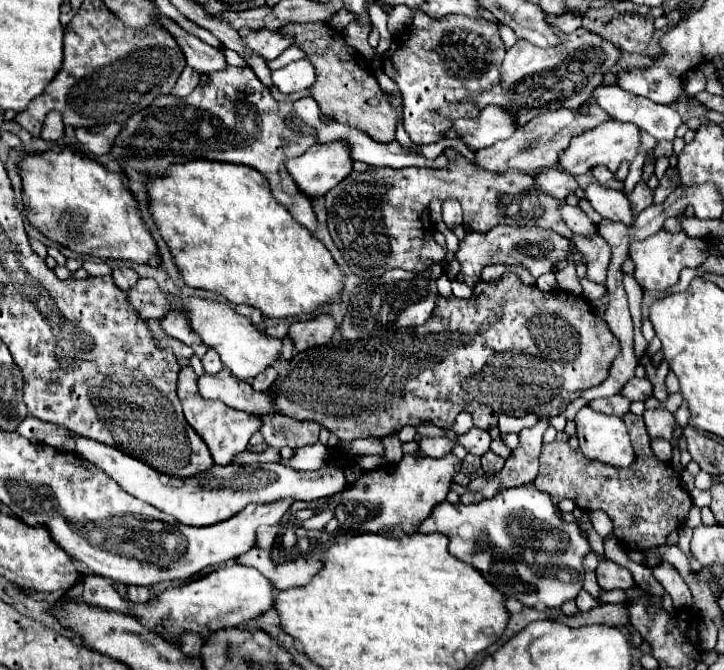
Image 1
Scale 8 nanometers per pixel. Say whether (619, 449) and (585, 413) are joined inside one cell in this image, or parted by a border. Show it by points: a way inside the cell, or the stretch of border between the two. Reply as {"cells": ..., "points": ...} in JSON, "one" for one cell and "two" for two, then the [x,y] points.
{"cells":"one","points":[[606,428]]}

